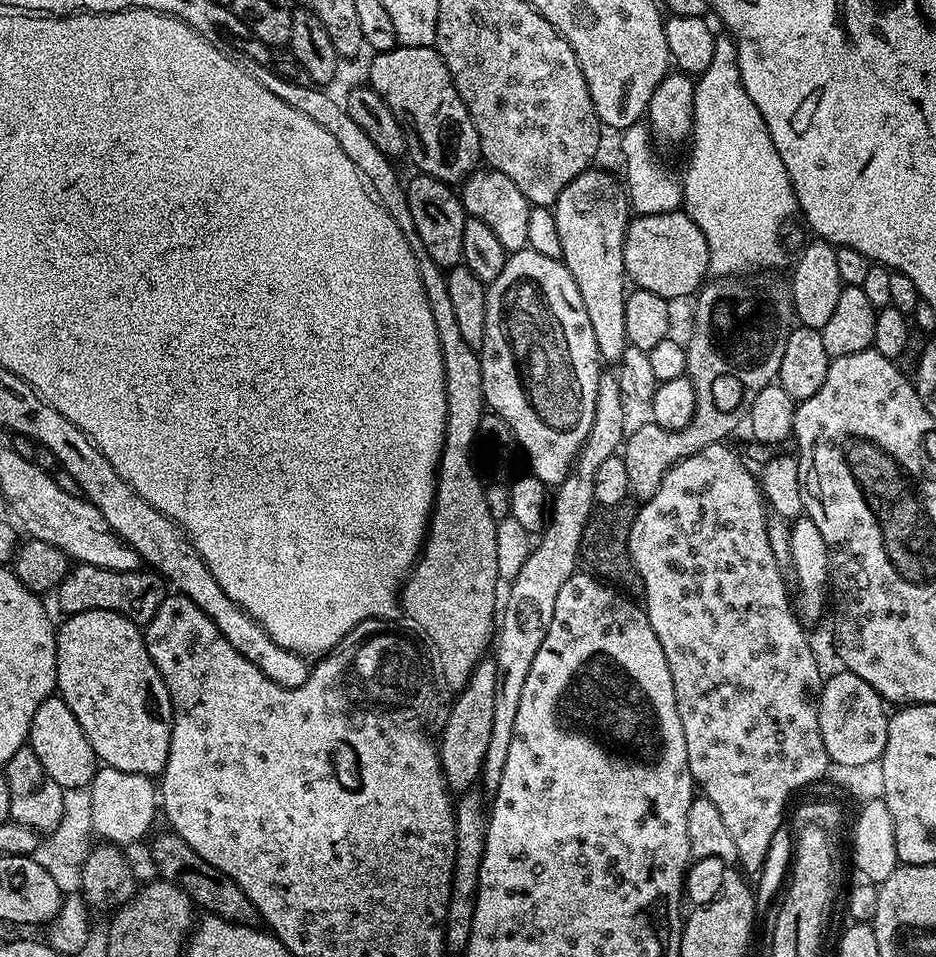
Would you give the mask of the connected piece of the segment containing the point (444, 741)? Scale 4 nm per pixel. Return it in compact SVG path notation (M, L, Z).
M485 658L476 664L463 688L451 701L446 726L438 734L440 765L444 780L453 793L469 791L481 779L486 749L490 742L490 729L494 723L494 690L498 690L498 670L495 659Z

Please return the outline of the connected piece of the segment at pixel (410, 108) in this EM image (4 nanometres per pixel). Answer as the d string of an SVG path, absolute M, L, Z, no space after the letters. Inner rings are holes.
M397 46L371 58L367 83L398 118L404 131L407 159L412 159L423 175L438 178L444 184L456 186L467 180L482 160L480 139L439 52L435 47Z

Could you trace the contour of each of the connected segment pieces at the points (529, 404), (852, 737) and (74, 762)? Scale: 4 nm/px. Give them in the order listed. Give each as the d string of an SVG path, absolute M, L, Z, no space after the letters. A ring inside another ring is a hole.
M530 247L511 253L506 266L502 266L502 274L498 274L498 278L494 278L492 283L487 285L486 291L488 294L486 298L486 338L484 345L478 350L485 405L508 423L515 443L519 447L520 444L524 447L524 452L528 455L528 464L532 467L529 468L531 475L536 476L546 485L558 486L570 474L573 464L576 463L576 457L580 455L580 447L590 434L590 426L594 422L594 406L598 398L598 382L602 371L598 342L594 342L594 329L591 328L590 318L586 315L586 306L582 306L582 294L578 294L578 286L574 286L574 278L563 259L546 258L546 254L538 254Z
M839 671L823 681L816 701L818 728L822 730L822 742L826 742L829 761L841 763L842 766L857 766L879 760L886 750L890 715L886 701L870 685L862 682L858 674Z
M59 695L47 696L42 706L38 706L38 714L34 714L34 722L30 722L30 730L26 741L27 747L38 754L38 762L54 778L54 782L65 786L71 784L91 785L94 775L94 757L90 742L84 737L84 731L74 718L74 710L66 706Z

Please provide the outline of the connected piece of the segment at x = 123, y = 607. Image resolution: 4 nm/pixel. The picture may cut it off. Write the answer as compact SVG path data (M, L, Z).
M77 563L60 583L58 595L64 614L86 610L110 610L122 614L135 624L146 626L154 618L158 606L162 606L166 595L166 581L164 577L156 575L151 570L115 572Z

